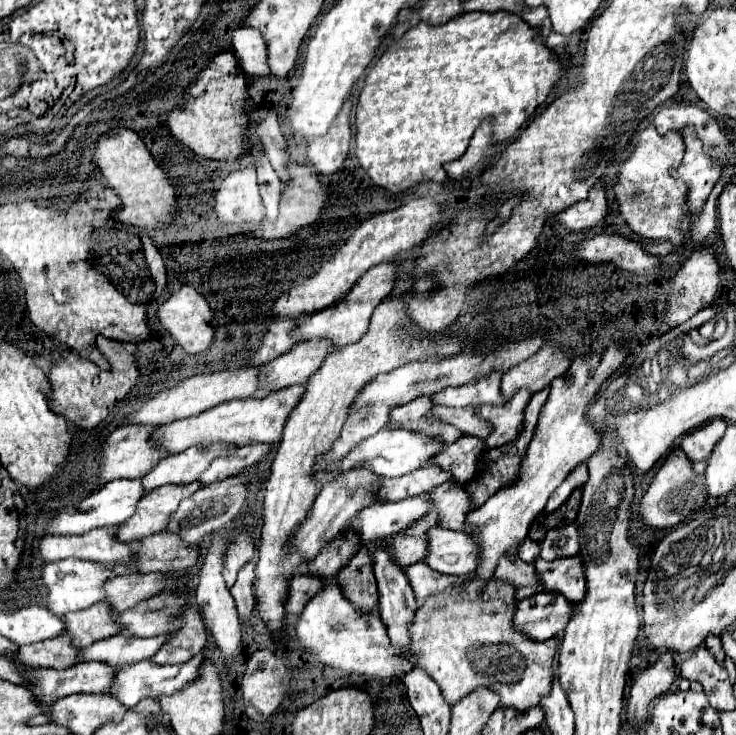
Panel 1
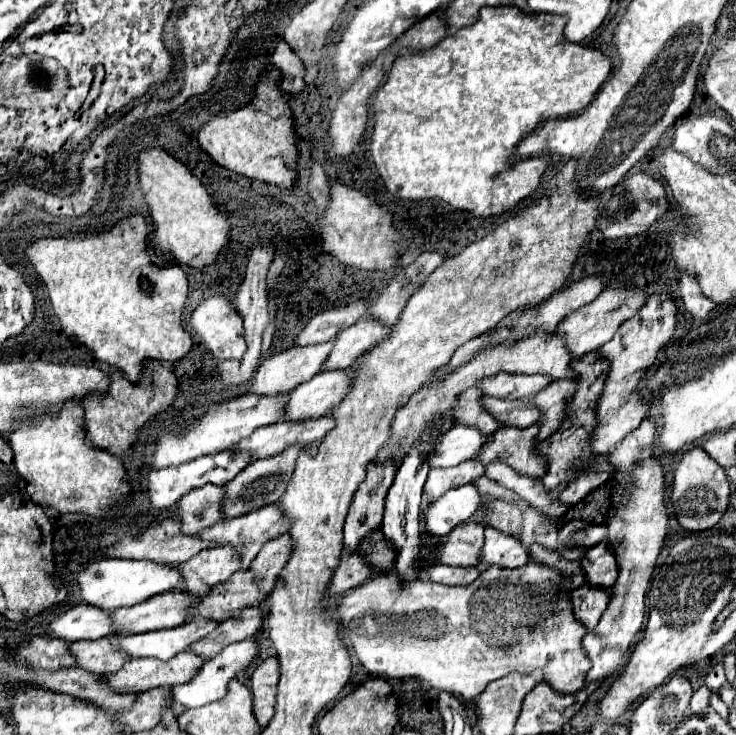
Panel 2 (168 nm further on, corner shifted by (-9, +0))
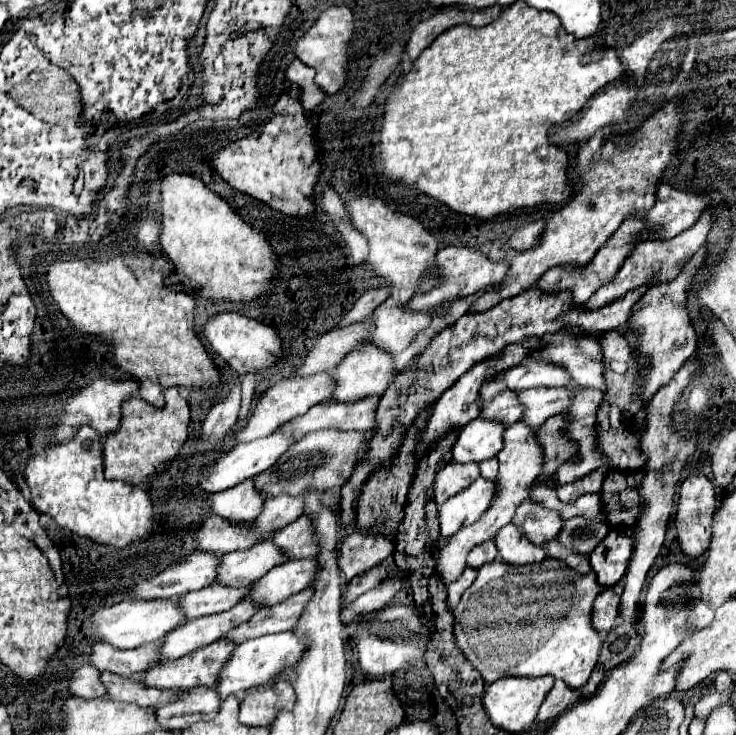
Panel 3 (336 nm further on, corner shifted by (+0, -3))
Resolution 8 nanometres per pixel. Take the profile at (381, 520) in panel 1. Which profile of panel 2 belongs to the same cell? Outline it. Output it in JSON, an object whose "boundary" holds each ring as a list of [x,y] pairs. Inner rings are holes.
{"boundary":[[[473,485],[449,489],[423,511],[423,533],[431,537],[447,535],[455,525],[467,521],[479,509],[479,491]]]}

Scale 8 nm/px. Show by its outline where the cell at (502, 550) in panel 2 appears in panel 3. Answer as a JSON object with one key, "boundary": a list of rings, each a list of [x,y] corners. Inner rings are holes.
{"boundary":[[[506,524],[498,532],[494,542],[496,542],[500,558],[518,566],[542,562],[546,558],[546,552],[540,546],[530,544],[530,540],[526,540],[526,536],[522,534],[524,534],[522,528],[516,524]]]}

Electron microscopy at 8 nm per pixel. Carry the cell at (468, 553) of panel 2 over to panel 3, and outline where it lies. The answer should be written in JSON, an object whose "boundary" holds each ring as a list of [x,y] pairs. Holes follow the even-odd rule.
{"boundary":[[[490,540],[490,542],[480,544],[478,548],[474,548],[474,550],[470,552],[470,556],[468,556],[468,566],[480,568],[480,566],[484,566],[486,562],[492,562],[496,556],[498,556],[496,544]]]}

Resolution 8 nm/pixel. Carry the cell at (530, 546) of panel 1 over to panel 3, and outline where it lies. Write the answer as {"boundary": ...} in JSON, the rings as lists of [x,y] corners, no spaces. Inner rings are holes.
{"boundary":[[[528,500],[522,502],[516,508],[516,516],[514,516],[514,524],[518,524],[526,538],[536,544],[542,546],[544,542],[556,538],[564,526],[564,520],[560,518],[558,512],[548,510],[540,504],[530,504]]]}

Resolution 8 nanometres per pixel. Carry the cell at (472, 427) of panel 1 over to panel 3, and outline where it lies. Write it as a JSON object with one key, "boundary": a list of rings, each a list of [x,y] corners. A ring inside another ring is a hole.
{"boundary":[[[532,388],[520,392],[520,400],[526,406],[524,422],[538,428],[542,426],[550,416],[562,414],[566,408],[570,408],[576,388]]]}

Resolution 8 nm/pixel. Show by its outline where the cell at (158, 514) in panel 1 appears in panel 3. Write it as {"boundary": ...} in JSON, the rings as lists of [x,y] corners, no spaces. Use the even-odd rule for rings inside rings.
{"boundary":[[[246,480],[234,488],[210,494],[206,498],[206,506],[210,508],[212,514],[228,518],[232,522],[240,520],[254,520],[256,516],[262,514],[266,498],[256,490],[254,480]]]}

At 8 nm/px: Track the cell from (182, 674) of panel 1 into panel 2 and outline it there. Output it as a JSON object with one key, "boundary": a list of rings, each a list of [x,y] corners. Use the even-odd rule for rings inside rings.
{"boundary":[[[245,639],[245,641],[239,641],[239,643],[227,645],[221,653],[217,653],[217,655],[211,657],[211,659],[207,659],[207,661],[201,665],[201,669],[193,675],[191,681],[187,681],[187,683],[183,683],[183,685],[173,685],[173,687],[169,687],[169,691],[171,691],[171,701],[181,703],[181,705],[185,705],[185,707],[199,707],[199,705],[211,703],[211,701],[215,701],[215,699],[221,699],[221,697],[225,695],[225,691],[227,691],[227,681],[231,681],[231,679],[237,675],[237,671],[245,669],[245,667],[255,659],[255,655],[257,655],[257,645],[255,645],[255,641]]]}

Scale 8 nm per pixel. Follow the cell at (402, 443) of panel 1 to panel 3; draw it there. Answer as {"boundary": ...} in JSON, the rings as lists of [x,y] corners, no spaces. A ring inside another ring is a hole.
{"boundary":[[[478,418],[460,430],[452,448],[454,462],[484,462],[494,458],[504,446],[506,426],[500,420]]]}

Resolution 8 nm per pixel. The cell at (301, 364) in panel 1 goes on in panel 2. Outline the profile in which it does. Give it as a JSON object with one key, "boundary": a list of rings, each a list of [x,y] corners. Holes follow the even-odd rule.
{"boundary":[[[361,319],[357,323],[353,323],[353,327],[343,329],[335,341],[333,341],[333,349],[327,357],[327,361],[323,363],[323,369],[347,369],[351,367],[351,361],[355,361],[355,357],[359,357],[359,353],[365,353],[367,347],[383,341],[383,337],[387,337],[389,327],[379,325],[377,321],[367,321]]]}

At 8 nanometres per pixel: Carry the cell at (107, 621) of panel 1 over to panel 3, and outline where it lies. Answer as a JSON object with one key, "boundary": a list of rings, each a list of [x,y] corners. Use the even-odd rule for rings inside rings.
{"boundary":[[[210,584],[202,590],[188,592],[180,604],[184,610],[186,620],[194,620],[200,616],[210,616],[218,612],[226,612],[238,602],[242,602],[250,594],[250,586],[240,586],[240,588],[228,588],[222,584]]]}

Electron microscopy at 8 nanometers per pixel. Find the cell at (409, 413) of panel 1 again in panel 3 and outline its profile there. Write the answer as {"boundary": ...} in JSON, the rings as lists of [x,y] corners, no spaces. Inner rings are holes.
{"boundary":[[[490,380],[490,384],[484,384],[480,398],[482,418],[498,418],[510,426],[524,416],[524,404],[518,400],[518,392],[506,388],[502,380]]]}

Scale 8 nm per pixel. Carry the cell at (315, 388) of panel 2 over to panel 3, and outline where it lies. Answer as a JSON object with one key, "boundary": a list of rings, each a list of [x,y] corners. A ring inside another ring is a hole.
{"boundary":[[[368,344],[366,348],[358,348],[354,352],[350,352],[342,364],[338,364],[332,372],[332,376],[336,378],[336,390],[332,394],[334,400],[338,402],[350,402],[350,400],[362,400],[366,396],[382,396],[388,388],[388,384],[392,382],[396,374],[396,366],[394,366],[394,360],[388,352]]]}

